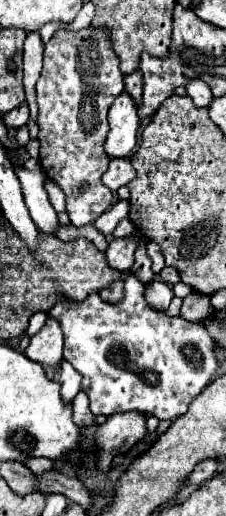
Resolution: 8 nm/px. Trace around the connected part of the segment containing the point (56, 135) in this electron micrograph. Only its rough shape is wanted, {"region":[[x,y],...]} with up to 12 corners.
{"region":[[105,30],[57,32],[37,80],[41,168],[71,224],[111,202]]}

